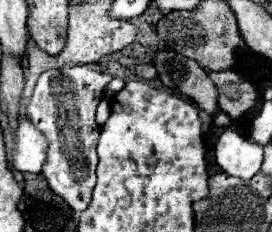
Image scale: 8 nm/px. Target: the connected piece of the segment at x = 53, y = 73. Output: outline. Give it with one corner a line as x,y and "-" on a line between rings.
64,66
62,70
60,68
46,70
46,72
40,74
40,78
36,82
36,88
32,92
32,98
26,104
26,118
44,134
44,138
48,142
42,176
48,180
50,190
54,194
62,196
72,210
82,212
82,210
88,208
88,204
92,200
92,190
96,186
96,167
98,164
96,146
98,144
98,134
100,134
100,128
98,128
94,116
96,116
96,108
98,108
98,104
104,96
104,86
110,80
112,80
110,74
96,72
90,66

